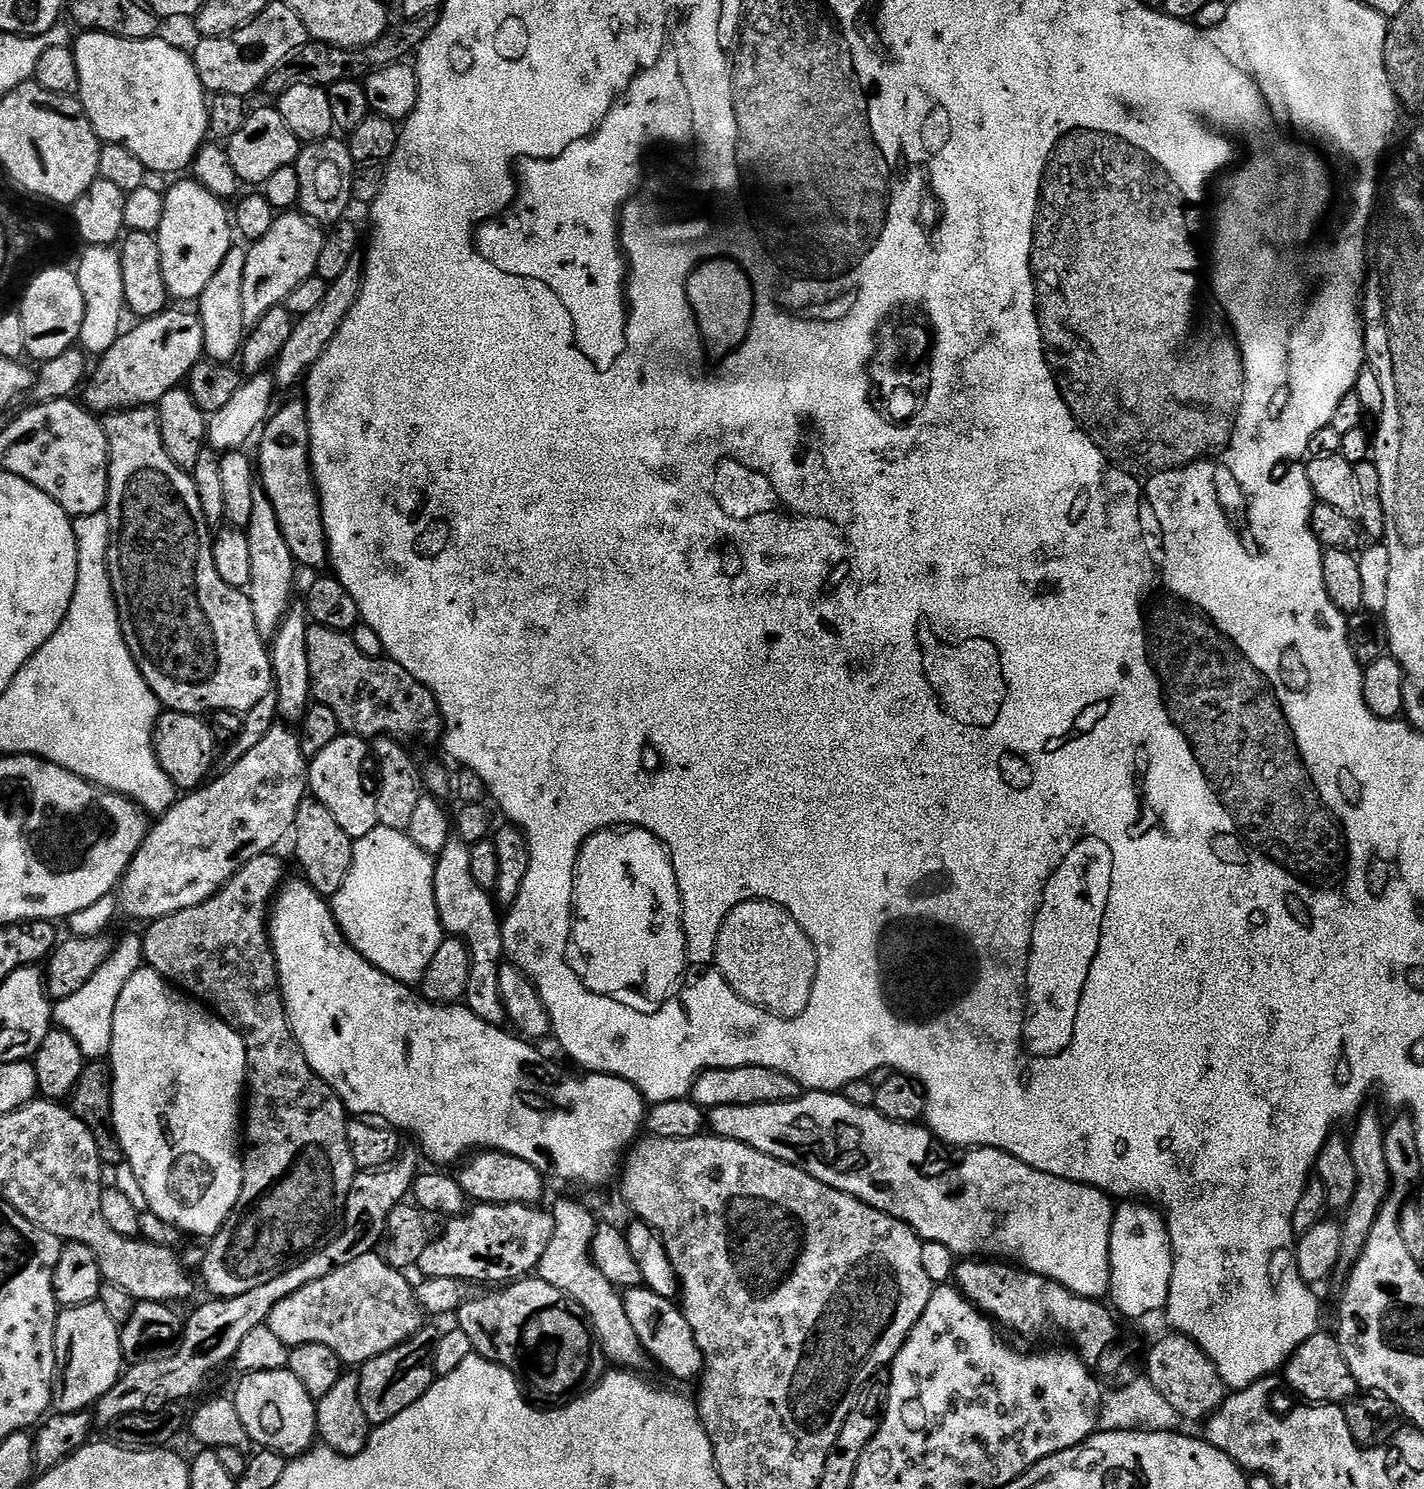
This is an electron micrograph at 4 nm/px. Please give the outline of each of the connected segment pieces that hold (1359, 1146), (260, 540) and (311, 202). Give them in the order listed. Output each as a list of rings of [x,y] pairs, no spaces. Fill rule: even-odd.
[[[1371,1106],[1365,1107],[1360,1115],[1355,1117],[1356,1129],[1350,1135],[1348,1149],[1354,1158],[1354,1170],[1358,1170],[1358,1186],[1354,1190],[1352,1205],[1343,1209],[1342,1223],[1342,1254],[1338,1258],[1338,1266],[1335,1275],[1341,1278],[1347,1277],[1352,1267],[1360,1261],[1362,1250],[1370,1238],[1370,1230],[1374,1230],[1374,1222],[1382,1210],[1382,1206],[1388,1197],[1388,1191],[1392,1189],[1390,1178],[1390,1166],[1386,1166],[1386,1146],[1384,1145],[1385,1121],[1380,1121],[1380,1116]]]
[[[259,486],[254,490],[254,510],[251,511],[250,526],[246,531],[250,542],[250,582],[246,591],[254,610],[254,626],[258,626],[258,634],[268,642],[282,626],[284,616],[293,603],[292,583],[296,580],[298,565],[290,554],[290,546],[286,546],[286,538],[282,538],[278,514],[264,489]]]
[[[327,138],[305,143],[294,165],[298,174],[298,208],[309,220],[321,226],[331,226],[345,219],[348,204],[353,203],[352,174],[354,161],[343,139]]]

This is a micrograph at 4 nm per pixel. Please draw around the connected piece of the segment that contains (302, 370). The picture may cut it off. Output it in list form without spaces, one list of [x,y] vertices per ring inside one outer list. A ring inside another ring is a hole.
[[[357,255],[350,258],[350,266],[346,266],[346,271],[340,277],[330,281],[326,290],[326,298],[322,298],[322,303],[312,313],[299,317],[293,323],[290,338],[287,340],[286,346],[282,346],[282,354],[274,365],[277,389],[292,388],[299,380],[301,383],[307,377],[309,370],[316,365],[318,358],[326,350],[326,346],[330,346],[330,342],[334,342],[334,334],[338,334],[342,322],[346,322],[346,318],[358,298],[363,281],[364,261]]]

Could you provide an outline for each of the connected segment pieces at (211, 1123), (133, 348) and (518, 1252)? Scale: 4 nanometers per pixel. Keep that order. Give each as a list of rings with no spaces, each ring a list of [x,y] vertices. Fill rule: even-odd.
[[[141,966],[122,986],[118,1006],[114,1006],[114,1030],[112,1031],[112,1124],[116,1127],[116,1137],[124,1151],[125,1161],[134,1168],[138,1183],[146,1194],[147,1211],[153,1212],[166,1223],[173,1224],[180,1234],[189,1232],[192,1236],[211,1238],[224,1227],[229,1214],[235,1212],[238,1194],[244,1181],[244,1161],[242,1159],[242,1097],[246,1092],[248,1079],[248,1059],[241,1033],[231,1028],[225,1020],[213,1014],[199,1000],[185,994],[173,986],[153,968]]]
[[[172,311],[141,319],[133,332],[119,335],[108,352],[95,361],[82,388],[89,412],[107,414],[122,408],[156,406],[167,392],[187,381],[192,367],[205,355],[204,327],[195,311]]]
[[[476,1204],[458,1216],[447,1221],[444,1233],[440,1237],[429,1239],[426,1250],[422,1250],[422,1258],[418,1258],[416,1268],[421,1277],[454,1278],[471,1282],[477,1280],[484,1286],[500,1286],[505,1282],[515,1282],[529,1274],[535,1273],[542,1262],[542,1254],[546,1254],[546,1246],[550,1246],[550,1238],[554,1234],[554,1222],[551,1211],[539,1212],[539,1207],[531,1204]]]

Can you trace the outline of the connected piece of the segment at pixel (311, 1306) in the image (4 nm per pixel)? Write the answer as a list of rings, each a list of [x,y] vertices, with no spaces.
[[[367,1252],[362,1254],[362,1258],[354,1258],[354,1262],[334,1270],[334,1274],[326,1274],[326,1278],[318,1278],[318,1282],[310,1282],[310,1286],[302,1286],[302,1290],[290,1294],[290,1298],[282,1298],[282,1302],[278,1302],[270,1312],[266,1323],[289,1348],[318,1342],[318,1346],[330,1346],[345,1365],[362,1366],[367,1360],[378,1358],[378,1354],[386,1354],[399,1344],[405,1344],[422,1327],[416,1293],[404,1276],[407,1275],[401,1269],[388,1265],[383,1255]]]

